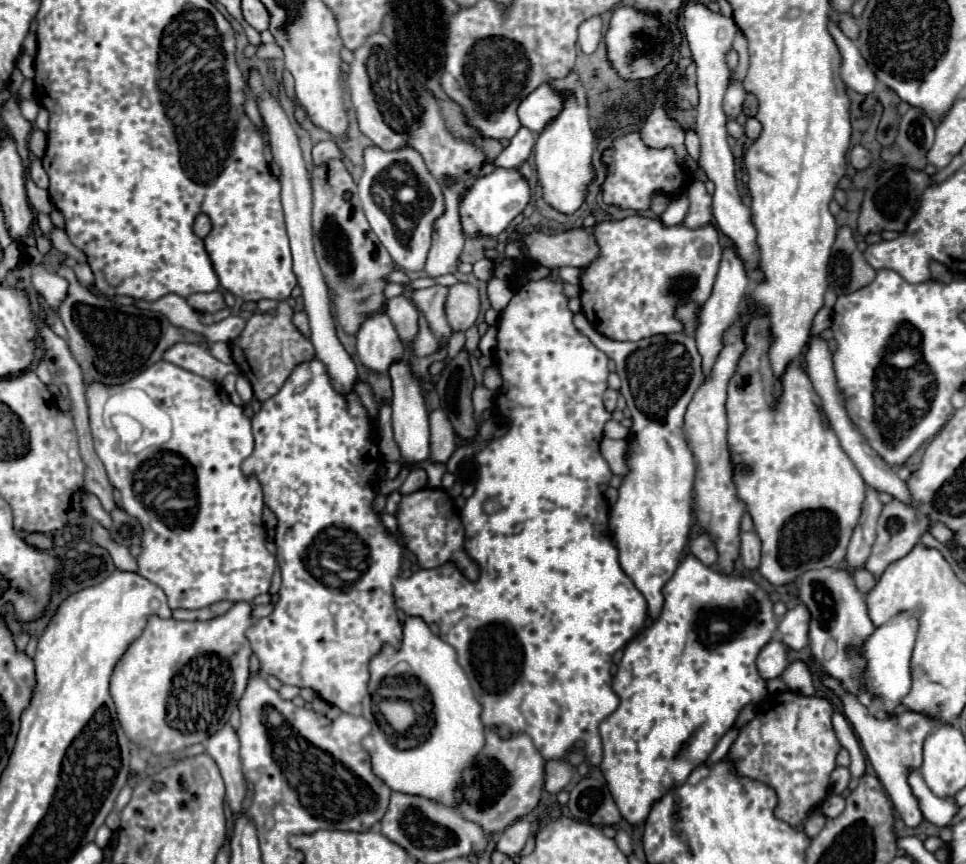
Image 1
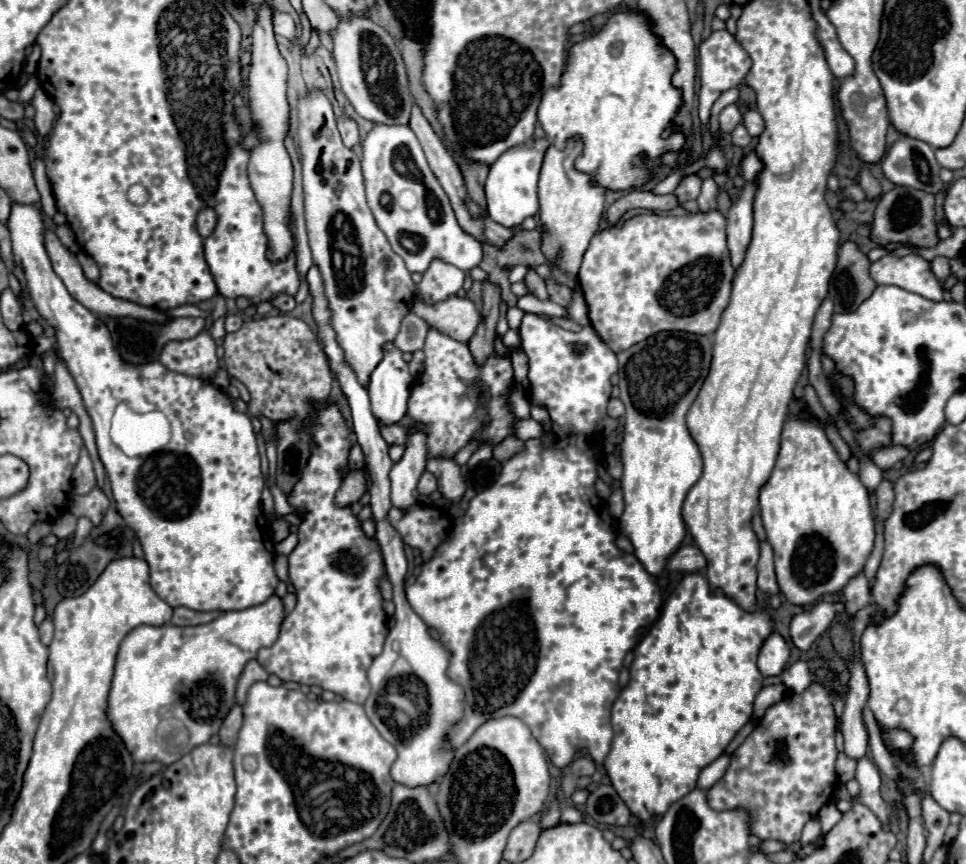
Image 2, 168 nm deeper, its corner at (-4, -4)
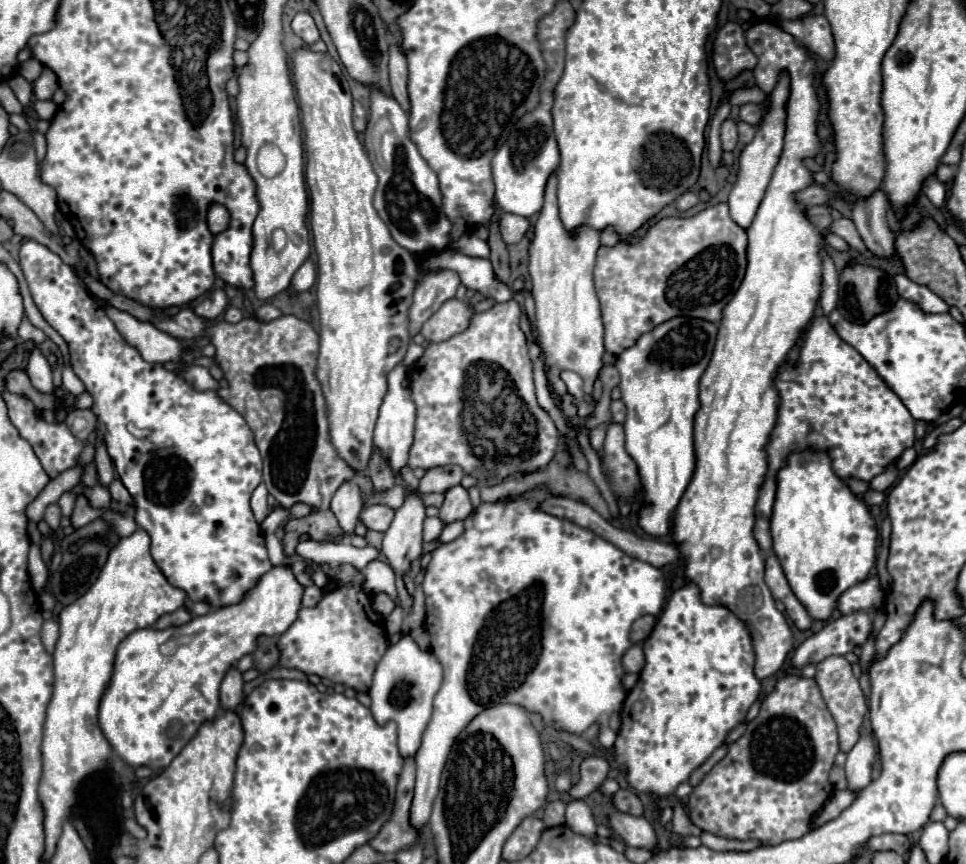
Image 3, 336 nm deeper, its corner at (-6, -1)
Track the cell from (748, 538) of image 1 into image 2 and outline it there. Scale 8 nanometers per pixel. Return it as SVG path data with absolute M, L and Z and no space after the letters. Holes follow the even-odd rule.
M768 543L760 545L760 561L758 561L758 589L776 595L780 593L780 587L776 583L776 573L774 573L774 555L772 547Z

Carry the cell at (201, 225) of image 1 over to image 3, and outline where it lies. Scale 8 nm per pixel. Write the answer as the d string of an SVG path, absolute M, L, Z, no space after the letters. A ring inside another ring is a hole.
M212 204L208 210L208 226L212 234L220 234L222 230L228 228L230 222L230 214L222 204Z

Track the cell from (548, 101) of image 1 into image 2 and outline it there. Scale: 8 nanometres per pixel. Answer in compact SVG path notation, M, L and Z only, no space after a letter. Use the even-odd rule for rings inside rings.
M624 7L612 13L596 33L568 49L566 69L558 87L550 87L544 93L538 109L538 121L556 149L564 149L566 141L576 137L584 143L574 167L588 173L594 185L604 187L606 191L638 189L656 175L654 169L662 165L660 157L664 153L680 153L686 145L686 135L674 125L674 117L682 107L682 91L672 85L672 75L676 69L678 61L654 33L650 17L640 9ZM664 131L670 131L666 139L662 137Z

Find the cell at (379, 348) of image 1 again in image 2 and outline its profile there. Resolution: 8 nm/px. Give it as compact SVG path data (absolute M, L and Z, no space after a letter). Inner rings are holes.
M388 343L384 349L384 361L374 369L368 393L372 415L380 425L388 427L400 423L406 415L412 375L400 349L396 349L392 343Z

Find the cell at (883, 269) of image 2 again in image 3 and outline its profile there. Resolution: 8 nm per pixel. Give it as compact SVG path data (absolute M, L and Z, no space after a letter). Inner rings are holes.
M904 272L896 274L894 282L898 288L898 294L910 302L916 302L924 312L930 312L930 314L948 312L948 304L942 298L938 298L938 294L934 294L928 286L912 282L910 278L906 278Z

